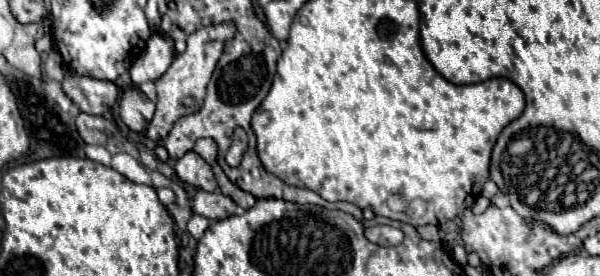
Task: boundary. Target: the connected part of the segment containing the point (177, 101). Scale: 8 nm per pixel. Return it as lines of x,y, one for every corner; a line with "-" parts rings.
210,24
206,28
198,28
198,32
188,36
188,48
180,56
174,58
172,66
168,72
156,80
156,92
158,92
158,102
156,102
156,114
148,126
148,138
150,140
164,140
170,134
170,128
174,126
176,120
180,120
186,114
196,112
202,106
204,94
206,94
206,84
210,82
210,76
214,72
216,62
222,56
222,48
226,42
234,40
234,24

